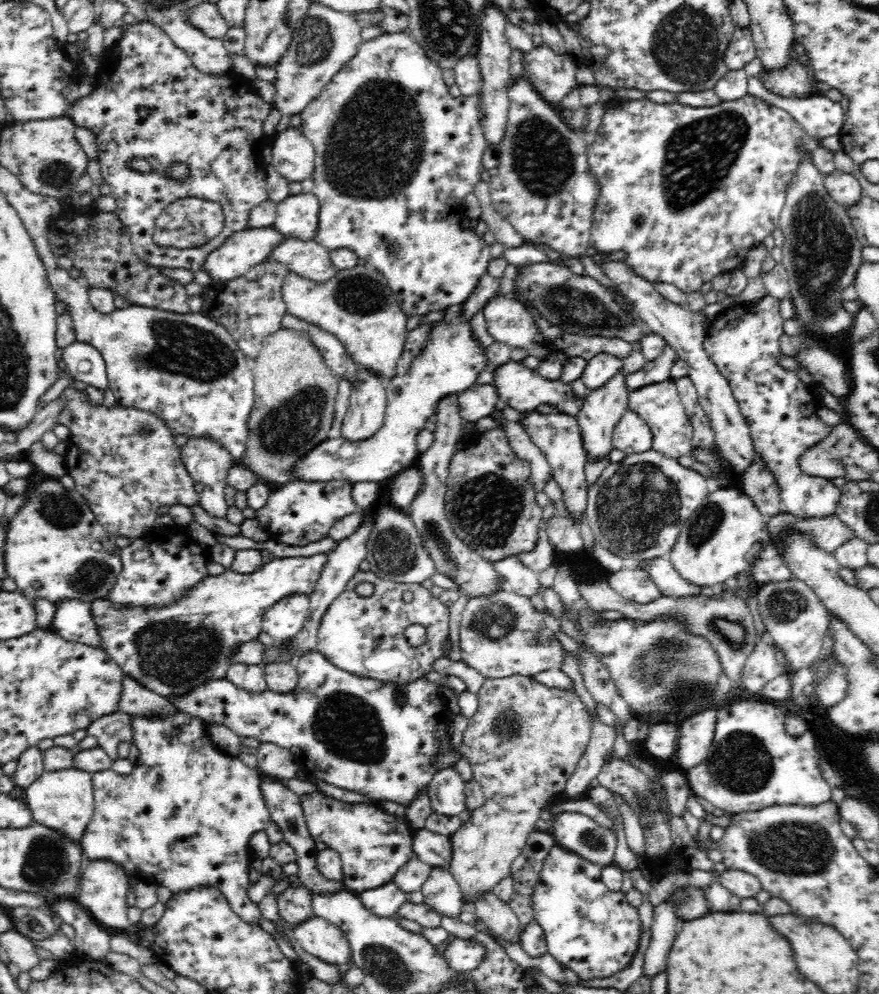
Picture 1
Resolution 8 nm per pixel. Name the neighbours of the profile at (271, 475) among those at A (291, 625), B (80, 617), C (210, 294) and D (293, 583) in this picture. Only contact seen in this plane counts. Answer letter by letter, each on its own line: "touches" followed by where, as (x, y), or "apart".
A: apart
B: apart
C: touches (263, 341)
D: apart

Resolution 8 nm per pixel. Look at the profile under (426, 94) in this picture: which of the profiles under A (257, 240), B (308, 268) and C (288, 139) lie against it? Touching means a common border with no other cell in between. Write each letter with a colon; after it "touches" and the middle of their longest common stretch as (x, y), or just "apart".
A: apart
B: touches (321, 244)
C: touches (312, 146)

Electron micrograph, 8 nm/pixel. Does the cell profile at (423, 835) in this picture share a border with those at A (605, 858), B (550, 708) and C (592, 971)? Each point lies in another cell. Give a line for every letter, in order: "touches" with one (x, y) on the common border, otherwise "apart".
A: apart
B: touches (451, 852)
C: apart

